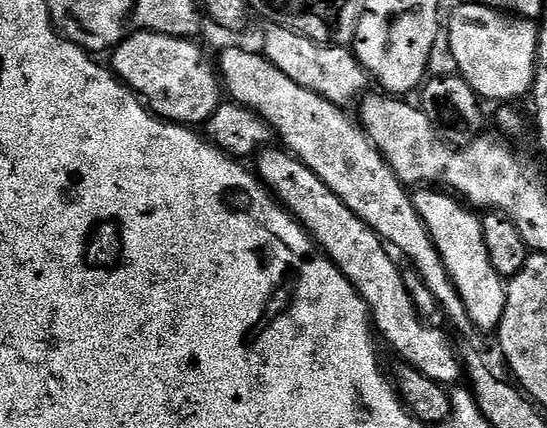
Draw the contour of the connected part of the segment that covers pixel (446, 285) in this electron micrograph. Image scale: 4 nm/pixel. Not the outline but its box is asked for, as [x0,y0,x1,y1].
[219,46,474,337]

